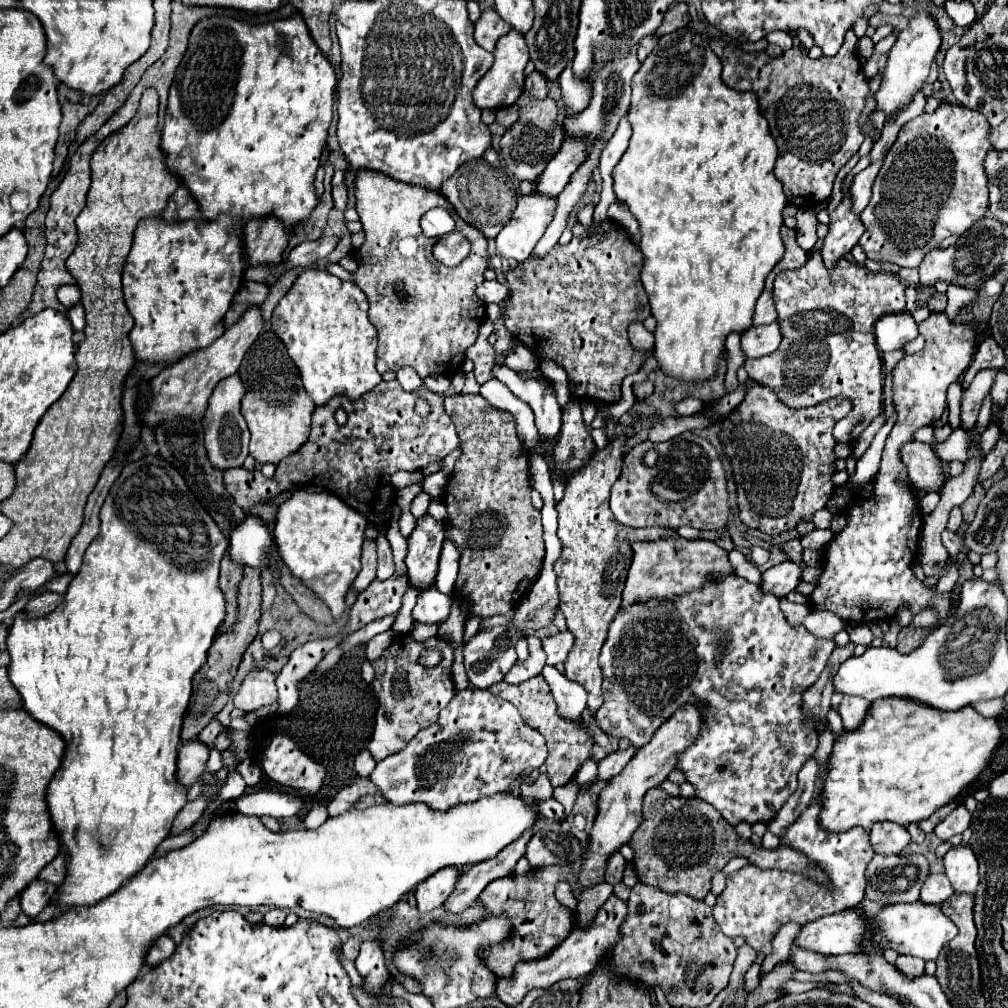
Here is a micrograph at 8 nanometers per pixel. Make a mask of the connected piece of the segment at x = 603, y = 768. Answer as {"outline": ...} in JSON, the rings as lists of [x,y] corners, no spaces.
{"outline":[[[628,747],[626,751],[616,751],[616,753],[606,755],[604,759],[600,759],[596,781],[602,781],[602,779],[606,779],[606,781],[608,781],[608,779],[616,777],[616,773],[620,773],[620,771],[626,767],[626,763],[632,759],[632,755],[634,755],[634,753],[636,753],[636,749]]]}

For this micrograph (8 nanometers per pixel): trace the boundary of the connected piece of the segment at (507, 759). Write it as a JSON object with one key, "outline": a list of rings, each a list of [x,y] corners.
{"outline":[[[464,689],[458,691],[452,701],[442,709],[436,725],[422,729],[402,751],[378,761],[370,779],[382,791],[390,803],[424,803],[434,811],[448,811],[462,803],[474,803],[480,797],[496,793],[510,793],[512,783],[534,769],[540,769],[548,757],[544,737],[528,727],[518,709],[508,701],[492,695],[490,691]]]}

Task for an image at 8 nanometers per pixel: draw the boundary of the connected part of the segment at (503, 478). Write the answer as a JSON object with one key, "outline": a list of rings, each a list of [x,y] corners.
{"outline":[[[480,393],[446,397],[444,409],[456,425],[462,451],[444,491],[446,511],[450,515],[446,539],[450,539],[460,549],[460,571],[452,597],[462,601],[472,615],[488,619],[492,615],[514,609],[522,599],[524,589],[536,579],[542,569],[544,539],[540,511],[534,509],[530,501],[532,487],[528,475],[528,453],[518,441],[514,417],[504,409],[488,405]]]}

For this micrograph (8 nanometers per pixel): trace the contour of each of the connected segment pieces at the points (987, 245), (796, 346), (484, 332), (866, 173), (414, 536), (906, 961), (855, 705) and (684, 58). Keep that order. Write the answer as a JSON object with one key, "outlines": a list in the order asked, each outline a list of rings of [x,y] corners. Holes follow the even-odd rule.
{"outlines":[[[[994,217],[978,219],[972,229],[958,237],[958,241],[946,249],[932,249],[924,255],[918,271],[922,285],[934,285],[936,281],[956,283],[962,287],[978,289],[986,279],[990,279],[1002,265],[1002,247],[1004,247],[1004,225]]],[[[814,247],[808,253],[808,261],[800,269],[778,273],[774,281],[774,301],[782,327],[782,343],[776,353],[746,361],[744,369],[748,371],[748,377],[760,385],[770,387],[780,397],[780,401],[792,409],[812,407],[838,395],[848,397],[854,407],[854,417],[850,417],[850,421],[840,421],[840,427],[836,427],[836,441],[856,441],[858,435],[872,423],[872,419],[878,417],[882,407],[882,359],[876,349],[874,321],[882,315],[904,311],[904,289],[906,285],[898,275],[872,273],[848,257],[842,257],[834,269],[826,269],[820,249]]],[[[486,319],[478,329],[478,339],[472,347],[466,349],[466,357],[474,361],[474,375],[476,381],[482,385],[484,381],[492,379],[492,365],[494,361],[494,347],[488,343],[488,335],[492,333],[492,323]]],[[[880,157],[878,161],[872,161],[872,163],[870,163],[864,171],[860,171],[860,173],[854,177],[854,181],[852,181],[852,197],[854,197],[854,203],[852,203],[854,207],[852,207],[852,209],[856,209],[858,215],[860,215],[860,213],[864,211],[864,207],[868,205],[870,189],[872,189],[872,183],[874,183],[874,179],[876,179],[876,175],[878,175],[882,163],[884,163],[884,157]]],[[[428,513],[416,519],[416,527],[408,537],[406,567],[410,583],[416,585],[418,589],[434,585],[442,543],[444,543],[444,525],[440,521],[436,521]]],[[[900,955],[896,959],[896,969],[900,969],[900,973],[908,979],[916,979],[924,975],[924,961],[916,959],[916,957],[904,957]]],[[[844,695],[842,703],[838,707],[844,729],[856,729],[856,725],[860,725],[860,721],[864,721],[864,713],[868,711],[868,707],[870,707],[870,703],[866,699]]],[[[692,7],[690,11],[690,25],[684,29],[678,29],[674,33],[662,35],[656,49],[646,57],[646,61],[640,65],[636,75],[632,77],[632,101],[628,109],[628,121],[632,125],[632,139],[628,145],[628,151],[622,155],[618,165],[612,171],[614,181],[614,193],[616,197],[628,205],[630,213],[636,217],[640,225],[640,251],[644,255],[644,267],[640,271],[640,281],[648,293],[652,317],[656,319],[656,345],[654,345],[654,357],[658,361],[658,369],[674,379],[682,379],[686,383],[702,383],[706,379],[712,379],[718,371],[718,359],[724,351],[724,341],[730,333],[744,333],[752,327],[754,317],[754,305],[764,289],[764,281],[768,273],[774,269],[774,265],[784,255],[784,245],[780,239],[780,227],[782,227],[782,209],[786,207],[786,195],[782,191],[780,181],[774,177],[774,161],[776,161],[776,145],[772,141],[768,121],[764,121],[762,113],[758,111],[756,97],[752,93],[740,93],[736,89],[730,89],[724,85],[720,77],[720,59],[710,49],[710,37],[706,27],[698,21],[696,11]],[[648,77],[668,77],[668,81],[680,81],[680,89],[676,89],[676,97],[652,97],[652,81]]]]}

